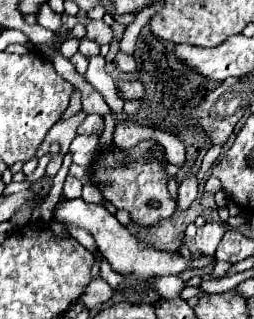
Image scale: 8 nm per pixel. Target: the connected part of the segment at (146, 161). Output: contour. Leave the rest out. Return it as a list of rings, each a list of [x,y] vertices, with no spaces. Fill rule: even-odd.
[[[141,141],[131,149],[121,149],[115,145],[99,147],[93,165],[89,165],[93,181],[101,187],[101,193],[117,209],[123,209],[131,215],[131,221],[139,227],[151,227],[175,213],[175,199],[167,191],[169,175],[165,173],[163,163],[167,161],[163,147],[157,141]],[[123,163],[127,167],[115,167]]]

